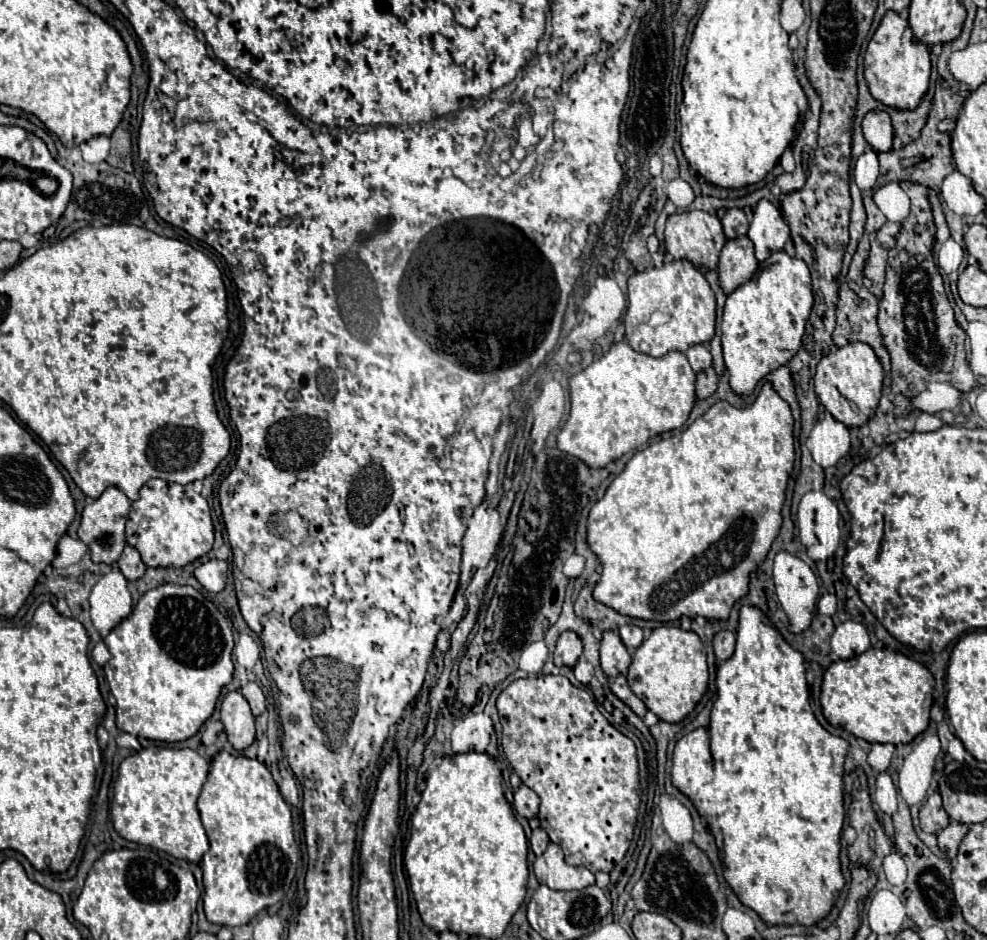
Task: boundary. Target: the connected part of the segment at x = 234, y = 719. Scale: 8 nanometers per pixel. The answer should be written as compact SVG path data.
M228 692L222 698L220 718L224 724L224 732L228 736L228 742L238 750L246 750L256 740L256 726L254 716L250 712L248 702L240 692Z

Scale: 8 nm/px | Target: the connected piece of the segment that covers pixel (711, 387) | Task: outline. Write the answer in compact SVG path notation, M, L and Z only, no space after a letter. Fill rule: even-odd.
M706 368L706 370L698 372L698 376L696 376L696 396L698 396L698 400L704 400L710 394L714 394L716 384L718 384L718 376L716 376L714 368Z

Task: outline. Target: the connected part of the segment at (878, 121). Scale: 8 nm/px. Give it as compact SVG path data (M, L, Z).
M870 112L870 114L866 114L866 118L862 122L862 130L864 130L866 142L870 144L870 148L876 154L892 150L894 130L892 130L890 116L886 112Z

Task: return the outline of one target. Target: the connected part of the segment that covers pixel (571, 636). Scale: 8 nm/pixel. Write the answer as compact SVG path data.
M562 632L554 650L556 666L574 666L582 656L582 640L574 632Z

